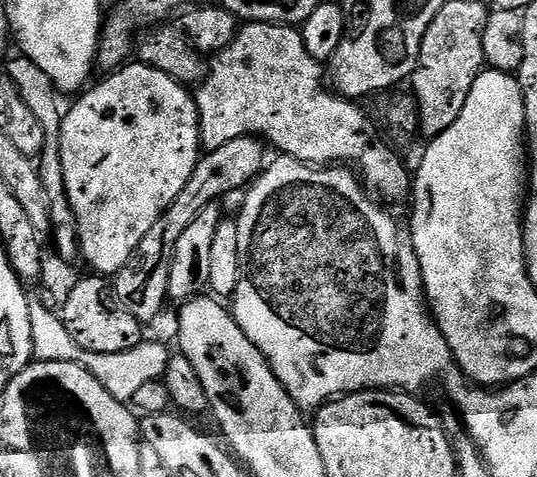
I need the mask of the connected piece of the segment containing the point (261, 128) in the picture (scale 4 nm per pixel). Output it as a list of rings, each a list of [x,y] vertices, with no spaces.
[[[247,23],[239,26],[238,36],[232,41],[232,45],[228,45],[223,51],[219,51],[217,55],[209,60],[208,70],[205,79],[196,87],[196,102],[198,104],[198,124],[200,125],[200,137],[202,138],[202,151],[215,151],[220,149],[220,145],[228,145],[228,141],[236,141],[236,137],[244,137],[252,135],[255,137],[267,137],[274,131],[274,122],[282,119],[282,151],[283,156],[291,159],[299,159],[301,163],[309,163],[311,165],[349,165],[351,168],[360,172],[360,179],[363,184],[379,200],[390,203],[402,203],[411,198],[412,195],[412,171],[406,168],[406,163],[378,136],[378,127],[361,111],[359,104],[353,99],[344,99],[341,95],[335,93],[329,86],[322,84],[323,64],[317,63],[312,57],[312,53],[308,53],[308,49],[304,49],[304,37],[301,30],[296,27],[285,27],[284,25],[276,25],[275,23]]]

